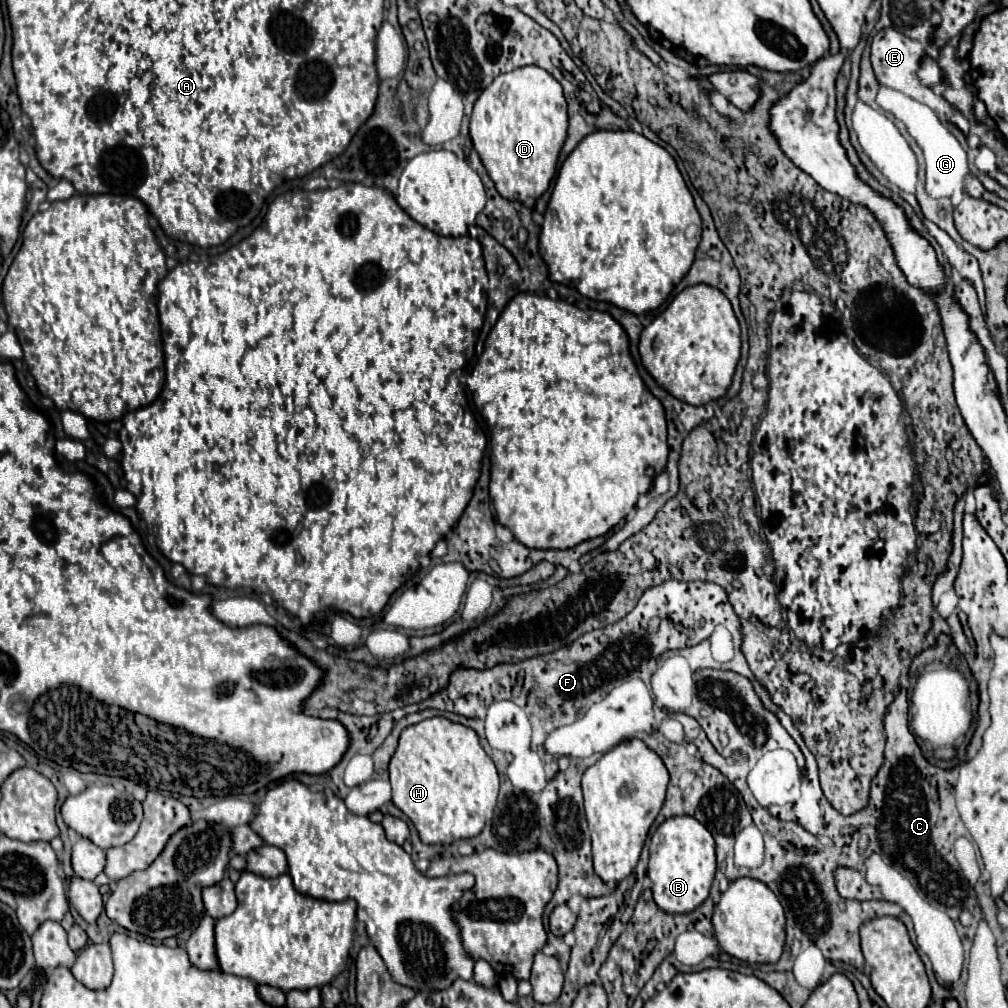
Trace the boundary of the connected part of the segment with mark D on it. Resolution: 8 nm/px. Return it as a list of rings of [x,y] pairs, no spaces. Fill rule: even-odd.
[[[523,66],[513,72],[497,76],[477,98],[471,114],[469,134],[473,146],[487,168],[497,192],[507,200],[525,202],[527,198],[539,198],[551,184],[557,168],[557,156],[567,136],[567,102],[563,98],[561,84],[539,66]]]

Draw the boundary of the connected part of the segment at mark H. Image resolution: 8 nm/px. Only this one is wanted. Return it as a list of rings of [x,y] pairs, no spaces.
[[[443,716],[427,718],[419,724],[407,726],[401,732],[397,750],[389,762],[389,776],[393,786],[393,804],[417,826],[423,844],[451,844],[453,840],[477,836],[487,820],[491,820],[493,808],[497,804],[497,768],[479,744],[475,730],[455,724]]]

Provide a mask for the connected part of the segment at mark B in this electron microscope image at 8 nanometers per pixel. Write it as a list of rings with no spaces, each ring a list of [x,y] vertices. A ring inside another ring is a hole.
[[[693,816],[667,818],[651,836],[647,874],[653,882],[653,898],[657,906],[669,914],[685,914],[695,910],[707,896],[715,876],[715,842],[711,832]]]

